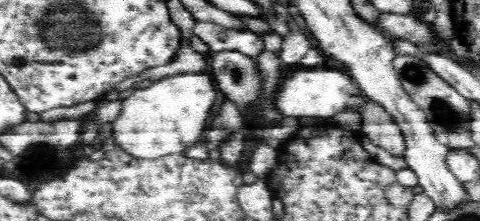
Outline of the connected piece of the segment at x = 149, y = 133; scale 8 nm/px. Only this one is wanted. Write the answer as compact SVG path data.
M181 72L158 79L148 88L136 89L122 101L121 114L113 122L113 137L137 158L158 158L182 150L202 141L206 120L212 114L218 92L209 73Z

